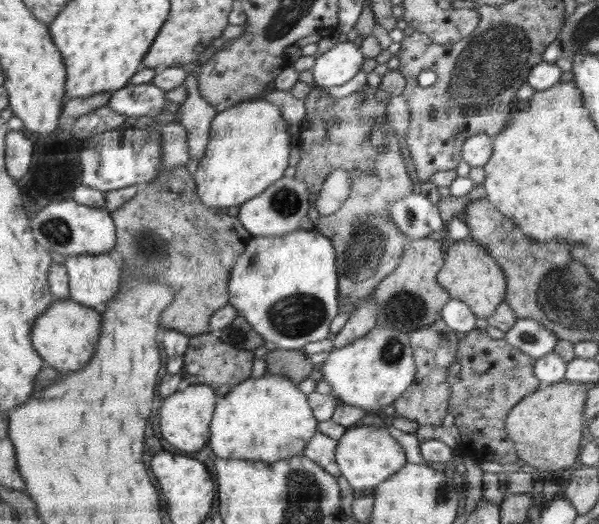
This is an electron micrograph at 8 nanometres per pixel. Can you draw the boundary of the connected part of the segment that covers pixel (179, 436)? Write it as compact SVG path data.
M207 384L187 386L184 390L178 390L172 396L168 396L160 408L160 430L162 436L184 452L198 452L202 446L206 446L208 438L211 438L210 418L214 416L214 404L216 404L215 389Z

